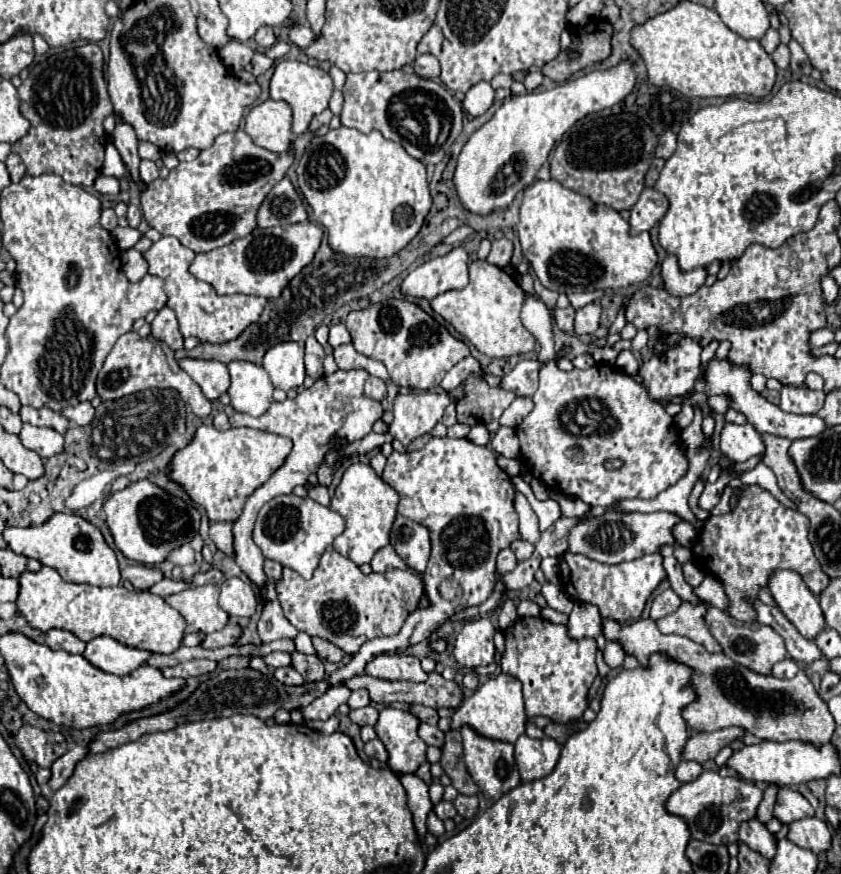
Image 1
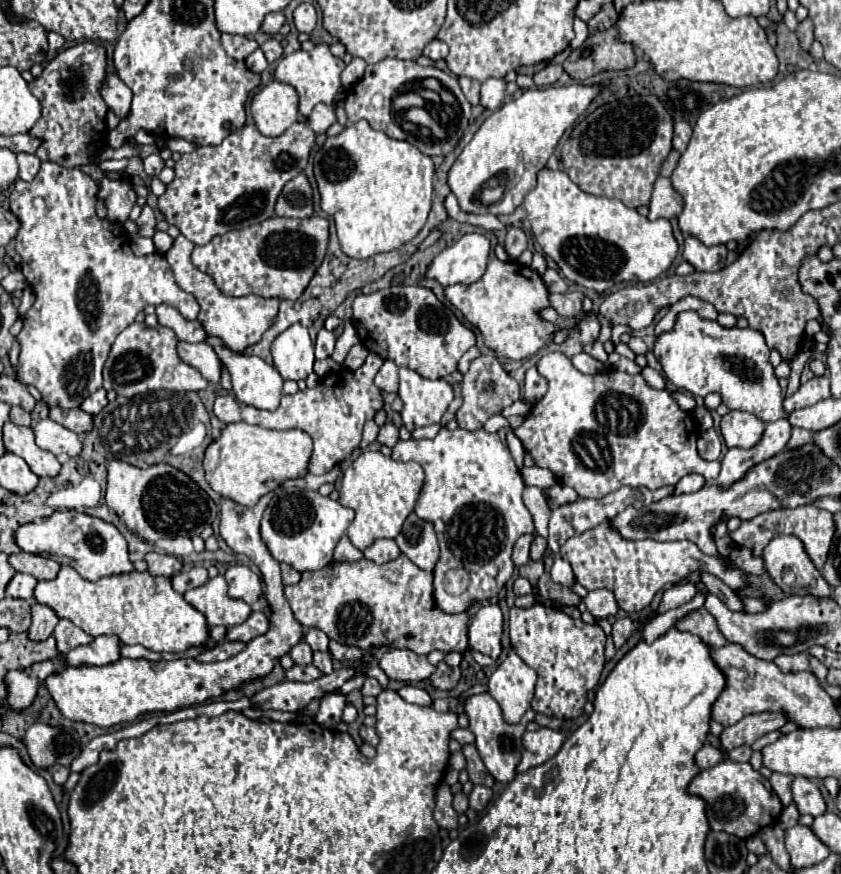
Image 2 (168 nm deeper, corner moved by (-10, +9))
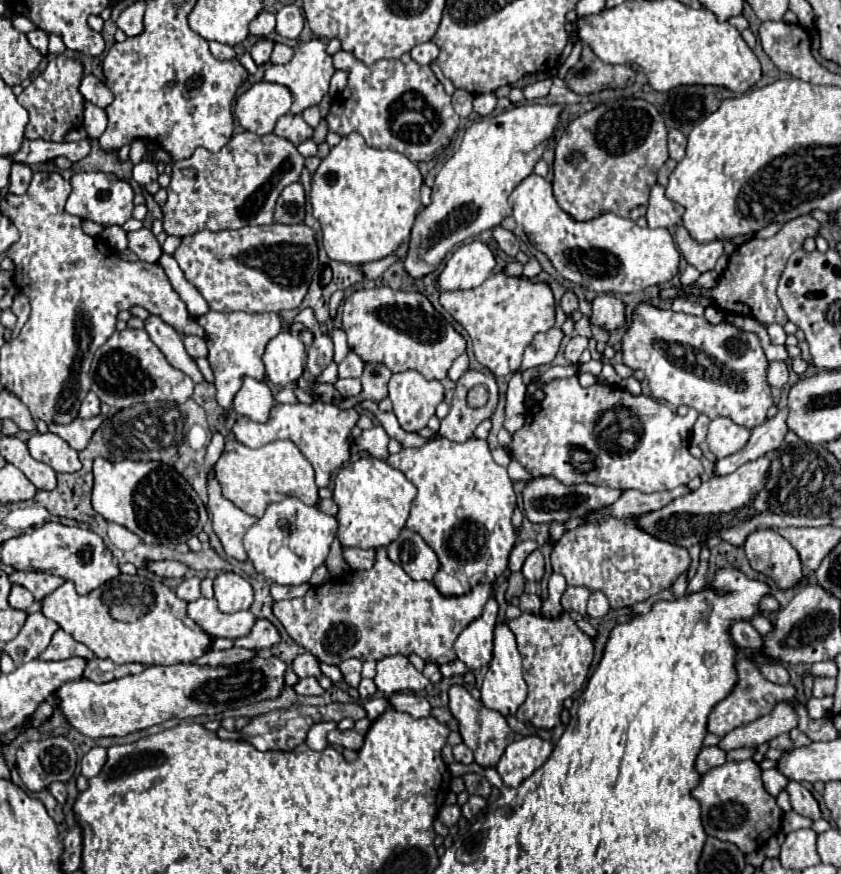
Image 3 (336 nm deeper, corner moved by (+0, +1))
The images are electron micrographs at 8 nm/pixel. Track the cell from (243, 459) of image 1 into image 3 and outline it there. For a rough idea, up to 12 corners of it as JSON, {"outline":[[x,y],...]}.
{"outline":[[228,440],[222,496],[260,518],[288,496],[318,502],[314,468],[290,440]]}

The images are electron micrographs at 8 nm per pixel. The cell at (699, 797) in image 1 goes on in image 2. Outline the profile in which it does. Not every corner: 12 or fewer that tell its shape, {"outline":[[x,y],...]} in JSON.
{"outline":[[750,762],[690,782],[712,830],[750,838],[784,808]]}

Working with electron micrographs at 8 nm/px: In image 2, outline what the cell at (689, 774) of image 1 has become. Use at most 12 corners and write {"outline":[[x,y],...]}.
{"outline":[[706,742],[696,754],[700,768],[722,762],[722,748]]}

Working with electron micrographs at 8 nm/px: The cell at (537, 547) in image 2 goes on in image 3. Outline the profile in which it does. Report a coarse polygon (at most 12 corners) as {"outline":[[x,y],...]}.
{"outline":[[534,550],[522,566],[526,580],[544,576],[544,558]]}

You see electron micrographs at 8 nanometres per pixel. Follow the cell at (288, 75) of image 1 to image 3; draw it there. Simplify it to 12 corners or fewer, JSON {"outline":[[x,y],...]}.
{"outline":[[318,38],[272,64],[266,82],[292,92],[292,114],[320,104],[334,74]]}

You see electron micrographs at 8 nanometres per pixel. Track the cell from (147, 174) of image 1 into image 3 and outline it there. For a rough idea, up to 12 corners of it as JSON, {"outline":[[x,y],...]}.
{"outline":[[142,160],[134,166],[134,180],[140,186],[158,178],[156,164]]}

